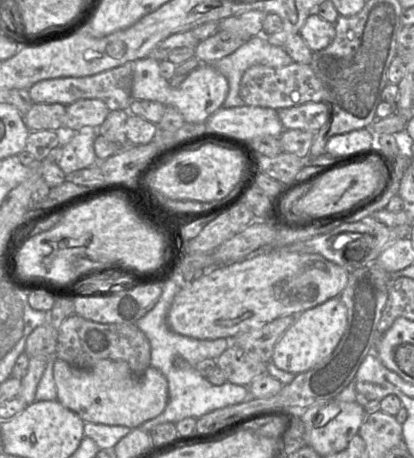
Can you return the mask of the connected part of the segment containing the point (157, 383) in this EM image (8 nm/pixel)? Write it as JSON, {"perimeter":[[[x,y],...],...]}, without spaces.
{"perimeter":[[[57,358],[53,377],[57,401],[76,413],[84,422],[134,429],[159,416],[168,403],[168,381],[152,366],[143,374],[134,375],[124,361],[99,360],[88,369],[79,369]]]}

